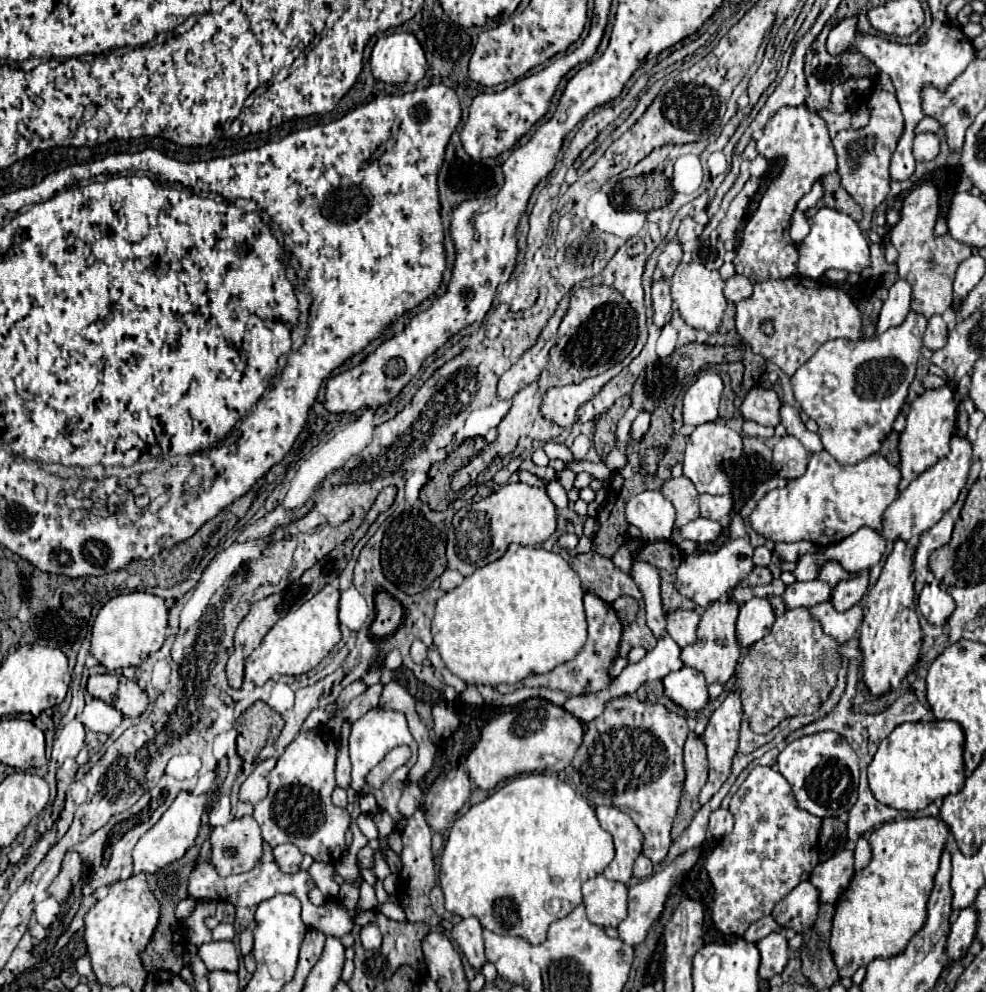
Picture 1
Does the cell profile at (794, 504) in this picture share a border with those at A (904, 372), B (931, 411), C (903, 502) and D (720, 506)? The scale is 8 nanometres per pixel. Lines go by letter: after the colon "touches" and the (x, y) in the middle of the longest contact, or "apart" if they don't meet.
A: touches (847, 464)
B: touches (900, 478)
C: touches (885, 510)
D: apart

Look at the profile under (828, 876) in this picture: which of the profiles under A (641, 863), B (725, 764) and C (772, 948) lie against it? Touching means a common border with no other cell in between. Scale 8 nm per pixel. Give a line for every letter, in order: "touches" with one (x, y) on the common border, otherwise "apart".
A: apart
B: apart
C: apart

